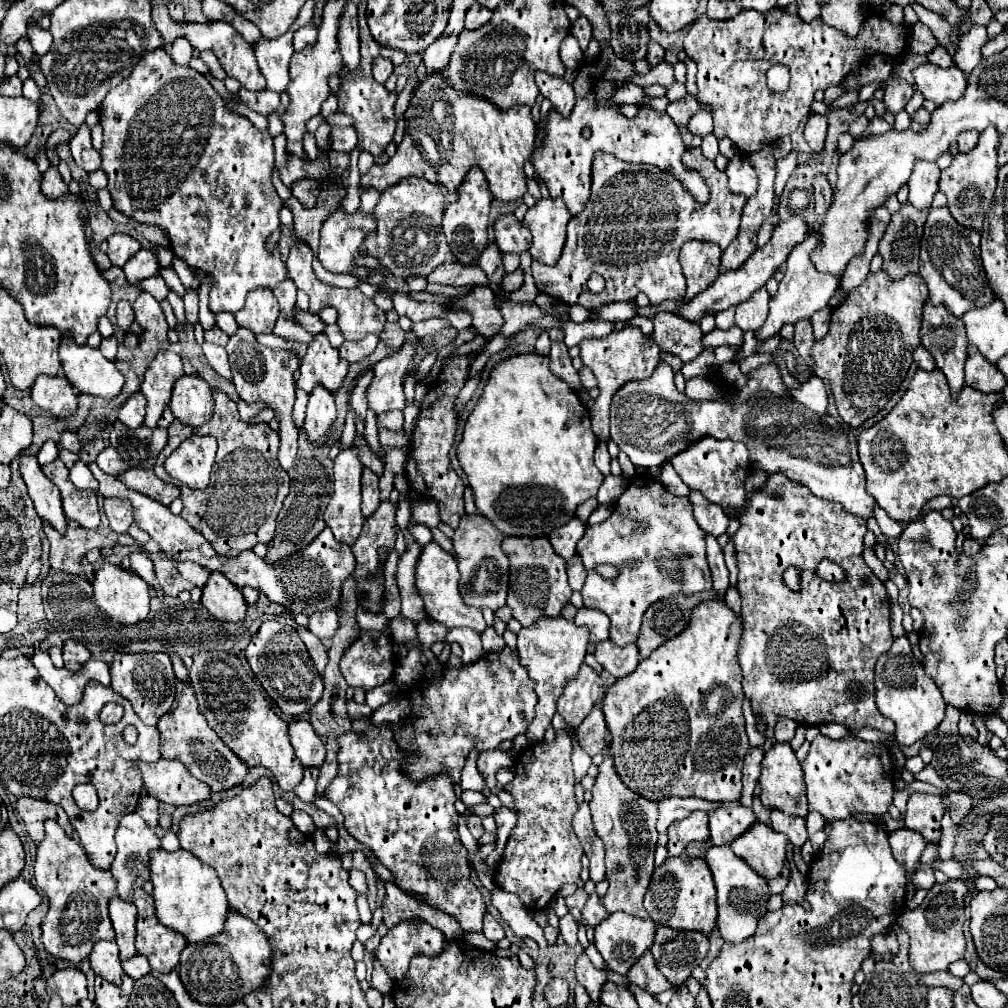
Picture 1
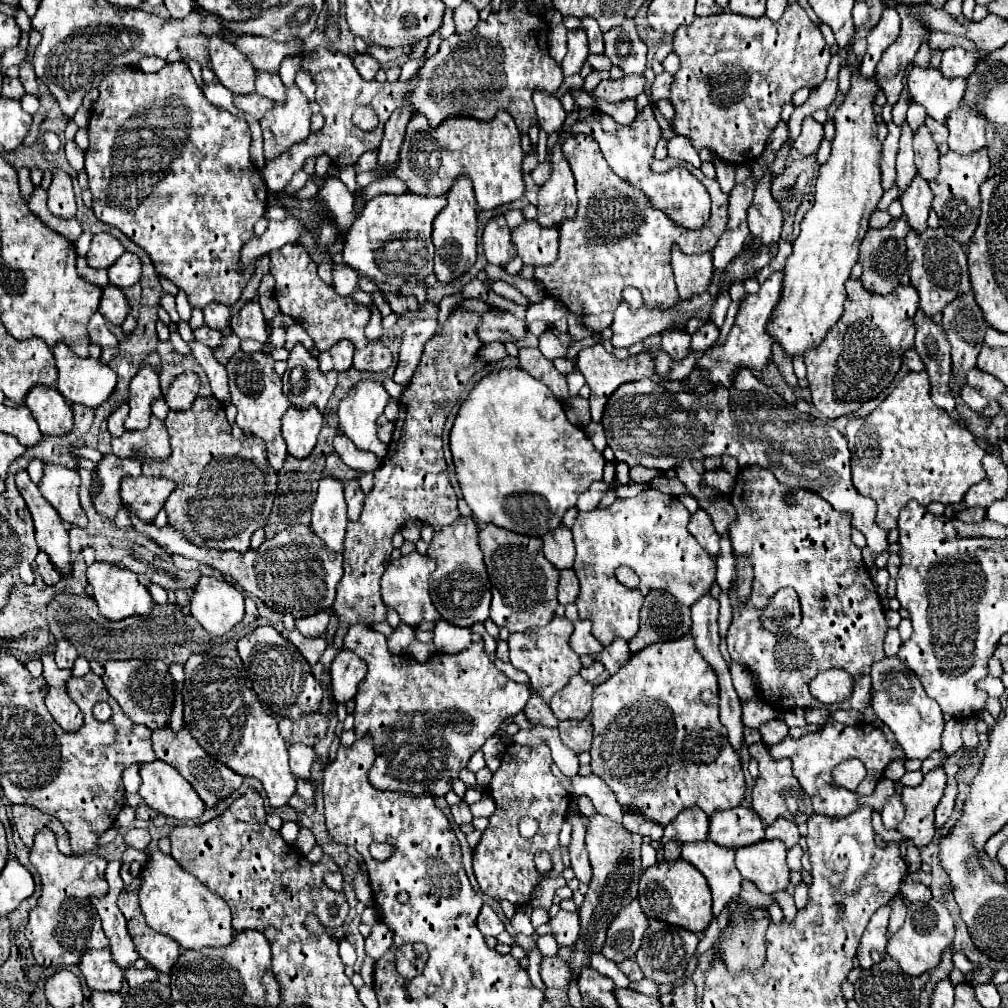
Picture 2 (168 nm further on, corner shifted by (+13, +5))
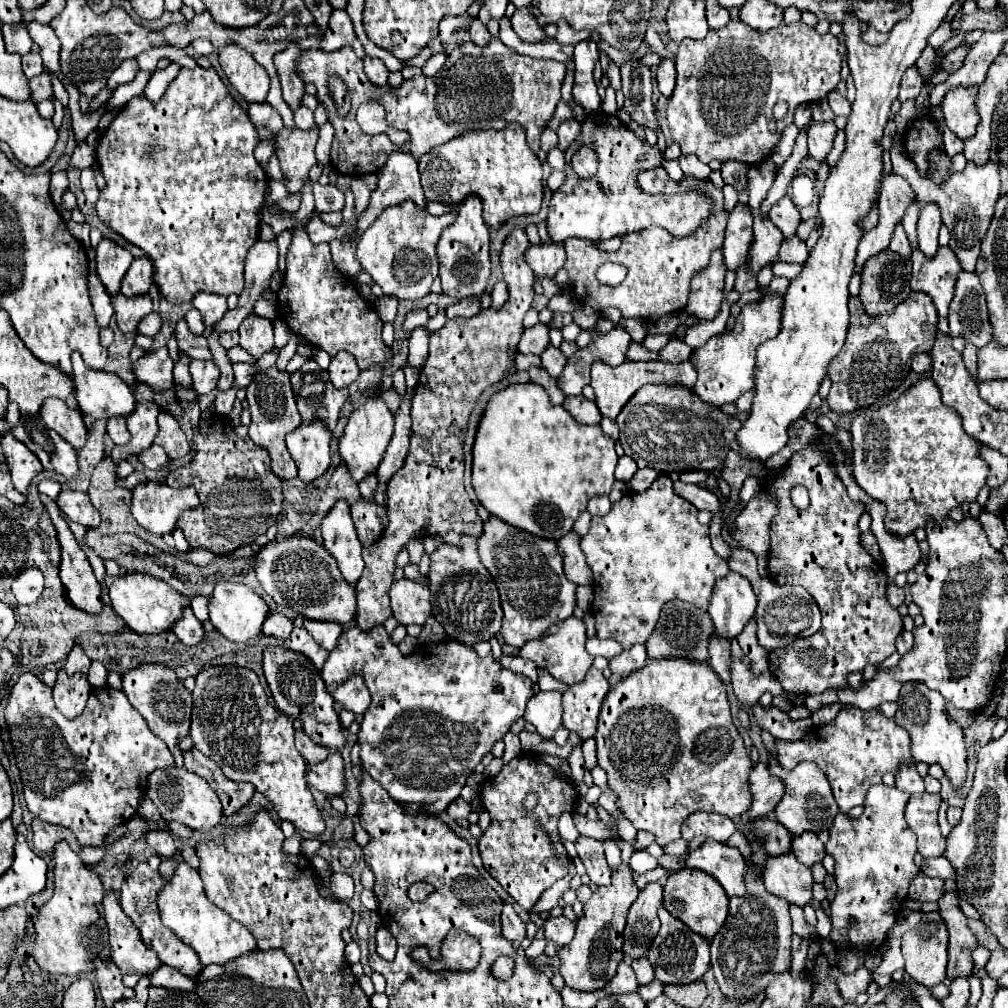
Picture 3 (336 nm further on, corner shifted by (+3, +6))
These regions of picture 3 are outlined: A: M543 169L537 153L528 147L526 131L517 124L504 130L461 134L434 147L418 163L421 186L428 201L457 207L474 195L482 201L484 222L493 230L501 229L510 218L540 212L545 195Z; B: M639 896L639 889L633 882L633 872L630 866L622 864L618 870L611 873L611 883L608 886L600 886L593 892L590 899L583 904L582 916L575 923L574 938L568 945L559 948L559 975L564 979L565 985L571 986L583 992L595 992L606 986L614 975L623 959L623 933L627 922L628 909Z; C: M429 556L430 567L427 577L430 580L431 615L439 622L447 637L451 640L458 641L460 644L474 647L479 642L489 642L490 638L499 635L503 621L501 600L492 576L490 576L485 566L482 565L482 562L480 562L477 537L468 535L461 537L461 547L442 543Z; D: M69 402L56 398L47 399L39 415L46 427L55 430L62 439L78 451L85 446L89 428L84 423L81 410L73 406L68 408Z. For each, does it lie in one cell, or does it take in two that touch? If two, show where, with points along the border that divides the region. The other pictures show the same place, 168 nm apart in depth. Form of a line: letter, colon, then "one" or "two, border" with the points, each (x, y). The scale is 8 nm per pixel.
A: one
B: one
C: one
D: one

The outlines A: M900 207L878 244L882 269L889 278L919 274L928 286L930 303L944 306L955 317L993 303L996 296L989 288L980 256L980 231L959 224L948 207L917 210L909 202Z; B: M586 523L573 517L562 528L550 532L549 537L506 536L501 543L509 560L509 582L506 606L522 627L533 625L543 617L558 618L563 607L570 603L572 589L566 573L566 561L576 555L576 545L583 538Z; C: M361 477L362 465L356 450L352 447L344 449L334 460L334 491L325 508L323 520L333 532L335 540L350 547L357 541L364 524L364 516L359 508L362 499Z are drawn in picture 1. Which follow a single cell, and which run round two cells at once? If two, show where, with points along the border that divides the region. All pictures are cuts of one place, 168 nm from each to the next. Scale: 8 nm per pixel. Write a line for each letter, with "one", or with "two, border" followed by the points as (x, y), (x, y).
A: two, border (929, 210), (923, 224), (923, 232), (919, 243), (918, 273)
B: two, border (548, 537), (547, 539), (552, 548), (565, 561)
C: one

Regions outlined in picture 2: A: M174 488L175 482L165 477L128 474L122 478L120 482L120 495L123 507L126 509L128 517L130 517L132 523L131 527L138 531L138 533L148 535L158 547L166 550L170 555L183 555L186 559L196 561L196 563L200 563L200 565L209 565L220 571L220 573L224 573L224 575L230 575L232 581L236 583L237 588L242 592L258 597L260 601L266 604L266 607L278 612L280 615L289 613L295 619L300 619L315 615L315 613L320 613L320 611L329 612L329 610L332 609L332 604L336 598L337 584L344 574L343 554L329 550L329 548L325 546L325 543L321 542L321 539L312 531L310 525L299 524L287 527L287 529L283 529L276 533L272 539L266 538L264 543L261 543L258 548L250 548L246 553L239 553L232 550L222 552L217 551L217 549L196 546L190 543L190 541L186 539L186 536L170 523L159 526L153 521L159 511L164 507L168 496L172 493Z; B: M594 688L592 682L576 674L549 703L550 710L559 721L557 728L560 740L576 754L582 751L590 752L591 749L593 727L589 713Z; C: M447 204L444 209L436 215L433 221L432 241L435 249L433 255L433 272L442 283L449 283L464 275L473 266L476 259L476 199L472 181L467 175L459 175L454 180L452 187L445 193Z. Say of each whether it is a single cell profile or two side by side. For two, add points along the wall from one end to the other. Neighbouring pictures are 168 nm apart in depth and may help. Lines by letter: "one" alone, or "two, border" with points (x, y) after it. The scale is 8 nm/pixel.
A: two, border (123, 504), (129, 504), (141, 518), (152, 520)
B: two, border (588, 716), (581, 719), (565, 719), (559, 722)
C: one

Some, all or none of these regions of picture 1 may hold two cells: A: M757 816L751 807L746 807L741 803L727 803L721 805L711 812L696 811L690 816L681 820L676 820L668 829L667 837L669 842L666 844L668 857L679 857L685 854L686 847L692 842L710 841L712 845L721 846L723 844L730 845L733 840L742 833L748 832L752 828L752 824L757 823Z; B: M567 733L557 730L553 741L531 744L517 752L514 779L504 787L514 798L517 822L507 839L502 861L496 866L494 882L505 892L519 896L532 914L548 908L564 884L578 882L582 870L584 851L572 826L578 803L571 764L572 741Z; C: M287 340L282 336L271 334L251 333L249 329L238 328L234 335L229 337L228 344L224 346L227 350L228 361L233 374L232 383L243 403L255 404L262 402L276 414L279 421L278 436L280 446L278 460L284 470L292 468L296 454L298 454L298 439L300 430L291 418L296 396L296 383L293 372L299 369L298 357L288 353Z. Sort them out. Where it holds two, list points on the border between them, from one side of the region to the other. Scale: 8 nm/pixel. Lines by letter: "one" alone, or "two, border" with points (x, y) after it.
A: two, border (708, 813), (708, 827), (710, 840)
B: one
C: two, border (255, 335), (255, 339), (262, 345), (272, 349), (285, 349)

